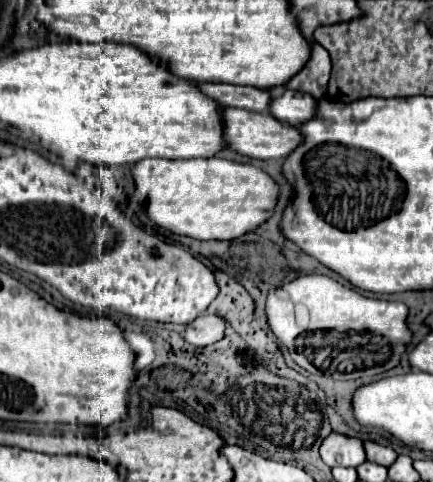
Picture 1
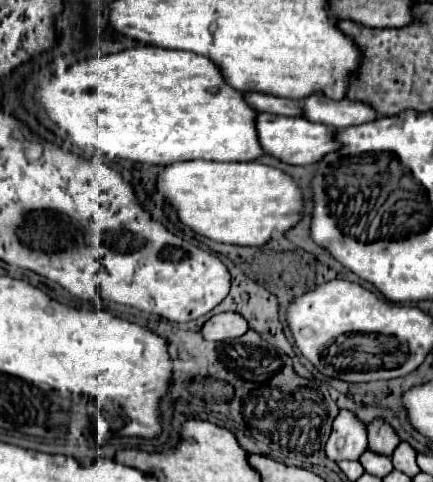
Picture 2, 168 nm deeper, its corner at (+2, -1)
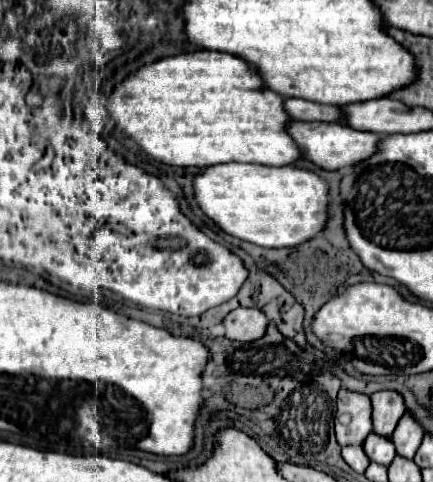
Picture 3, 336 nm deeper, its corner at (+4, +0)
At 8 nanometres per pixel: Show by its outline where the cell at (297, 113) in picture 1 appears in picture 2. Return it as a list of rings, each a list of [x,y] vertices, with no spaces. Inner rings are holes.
[[[310,94],[304,98],[302,116],[310,122],[326,124],[332,128],[344,128],[360,122],[370,122],[376,118],[374,110],[368,110],[362,102],[348,102],[346,98],[334,102],[322,94]]]

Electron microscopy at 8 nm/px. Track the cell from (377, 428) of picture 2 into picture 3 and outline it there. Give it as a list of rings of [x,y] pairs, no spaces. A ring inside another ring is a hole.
[[[378,391],[372,395],[372,421],[374,421],[374,433],[390,437],[400,421],[400,417],[406,411],[404,399],[396,391]]]

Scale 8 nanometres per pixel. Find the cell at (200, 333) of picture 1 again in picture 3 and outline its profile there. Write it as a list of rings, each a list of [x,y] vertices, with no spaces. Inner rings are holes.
[[[234,309],[224,319],[226,337],[250,343],[264,337],[268,323],[268,317],[260,309]]]

